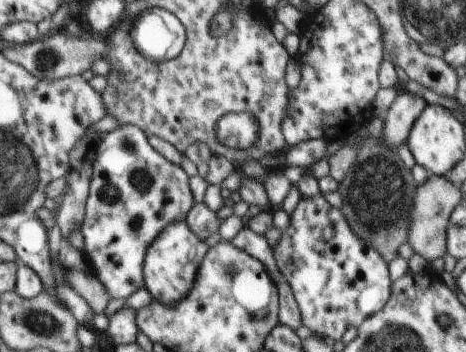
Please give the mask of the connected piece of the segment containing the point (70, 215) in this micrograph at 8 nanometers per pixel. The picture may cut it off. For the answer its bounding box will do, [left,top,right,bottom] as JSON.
[56,133,102,242]

